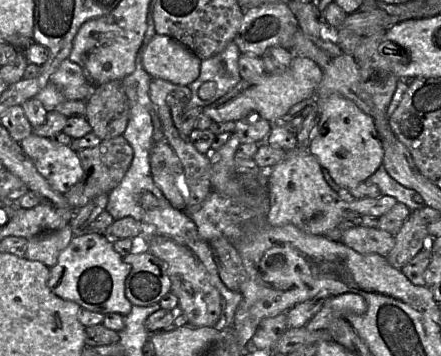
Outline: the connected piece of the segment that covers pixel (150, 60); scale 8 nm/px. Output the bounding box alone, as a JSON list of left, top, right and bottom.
[142,33,201,86]

